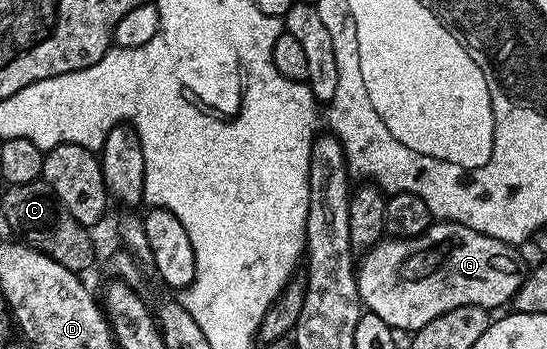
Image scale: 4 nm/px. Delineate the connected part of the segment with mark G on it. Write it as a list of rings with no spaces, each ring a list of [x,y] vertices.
[[[436,220],[421,235],[384,239],[362,254],[363,262],[360,260],[357,265],[362,308],[377,315],[377,319],[385,319],[387,326],[396,331],[420,329],[425,327],[425,323],[437,319],[437,315],[445,315],[445,311],[457,307],[472,305],[495,311],[506,301],[507,304],[514,302],[515,292],[522,287],[525,268],[519,252],[516,246],[481,235],[481,231],[473,231],[452,221]]]

